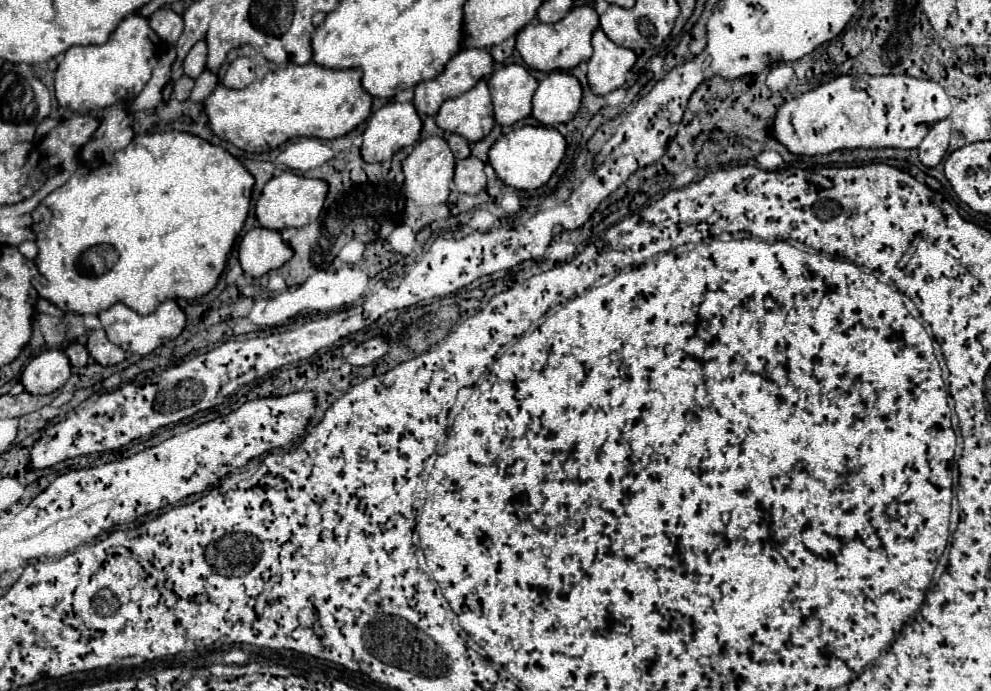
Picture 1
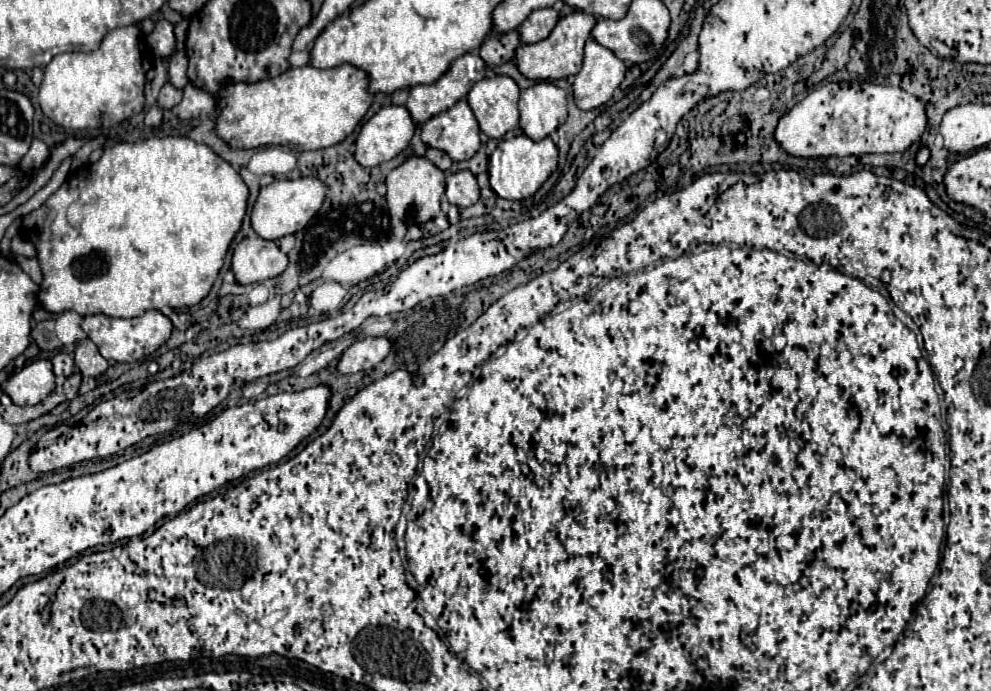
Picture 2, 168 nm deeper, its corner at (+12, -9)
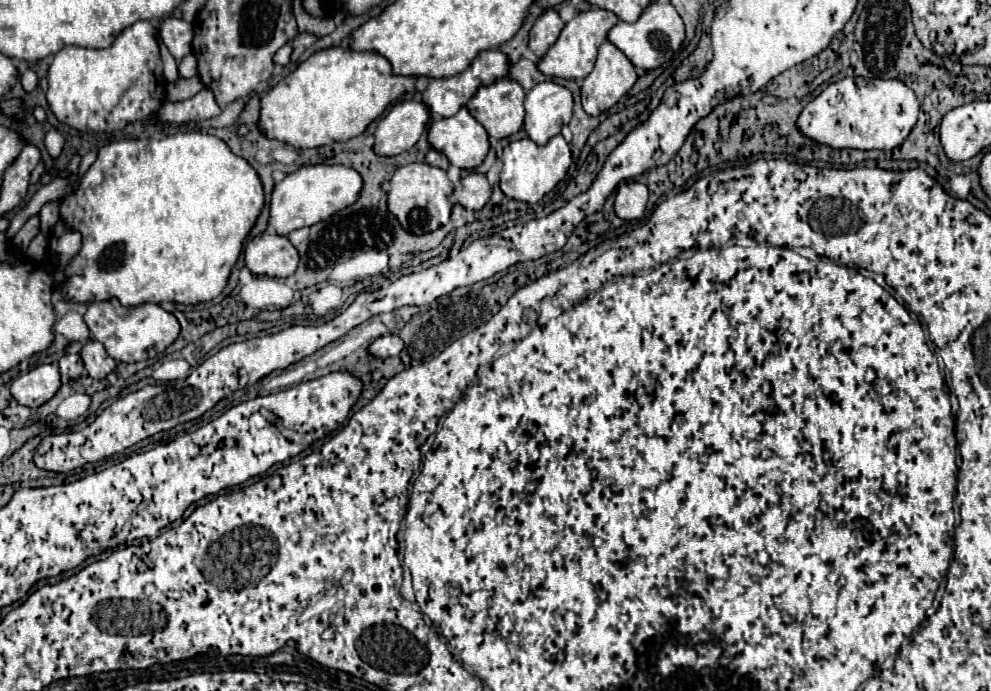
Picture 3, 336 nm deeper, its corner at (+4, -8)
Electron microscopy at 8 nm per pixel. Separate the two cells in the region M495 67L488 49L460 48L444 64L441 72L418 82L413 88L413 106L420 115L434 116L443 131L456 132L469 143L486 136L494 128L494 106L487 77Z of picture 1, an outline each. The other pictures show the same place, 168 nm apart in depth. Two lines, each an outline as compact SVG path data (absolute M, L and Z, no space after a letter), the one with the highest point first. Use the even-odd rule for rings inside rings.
M460 48L444 64L441 72L429 78L418 82L413 88L413 106L420 115L434 116L439 107L447 98L459 96L463 92L470 90L472 86L481 78L487 78L495 67L494 60L489 55L488 49L478 48Z
M487 78L479 79L463 94L447 98L434 117L443 131L456 132L469 143L486 136L496 123Z

